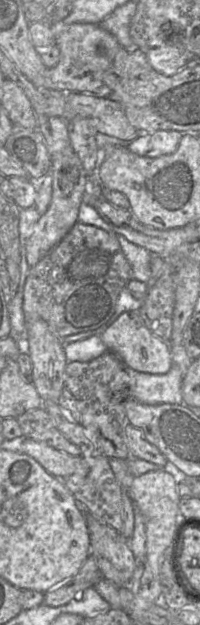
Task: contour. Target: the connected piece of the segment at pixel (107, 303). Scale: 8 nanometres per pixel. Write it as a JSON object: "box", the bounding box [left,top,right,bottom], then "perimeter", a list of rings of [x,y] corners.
{"box":[23,221,132,338],"perimeter":[[[78,221],[51,251],[30,267],[23,287],[26,324],[43,319],[59,338],[97,329],[112,318],[120,292],[132,279],[132,267],[122,252],[118,235]]]}

